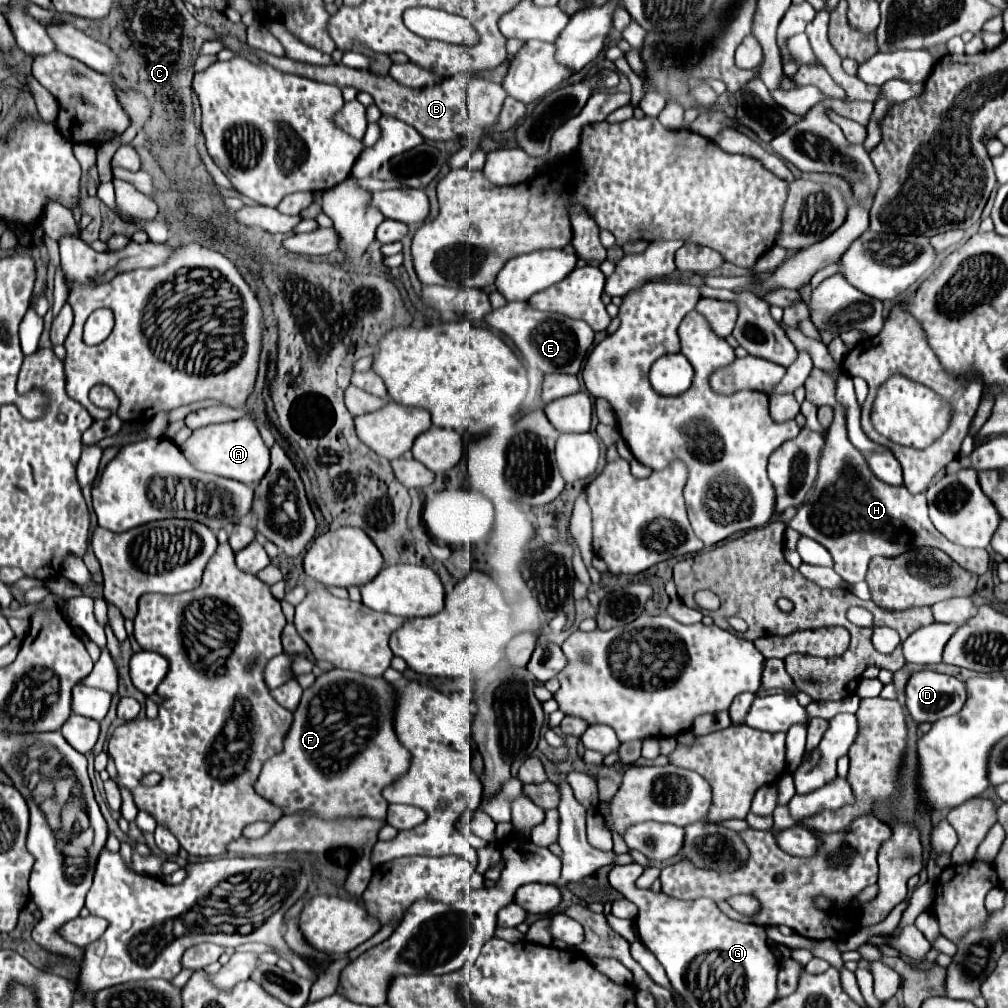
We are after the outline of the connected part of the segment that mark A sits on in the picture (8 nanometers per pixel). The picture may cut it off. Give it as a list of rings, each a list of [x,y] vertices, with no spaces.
[[[242,417],[238,421],[206,425],[192,433],[192,437],[180,447],[186,459],[204,473],[214,473],[240,483],[258,483],[270,467],[270,449],[260,437],[254,419]]]

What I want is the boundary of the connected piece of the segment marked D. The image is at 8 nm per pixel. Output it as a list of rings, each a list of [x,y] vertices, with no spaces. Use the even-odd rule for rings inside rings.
[[[930,669],[914,673],[906,685],[906,707],[912,715],[912,719],[918,723],[924,723],[924,721],[934,723],[942,717],[956,715],[964,707],[966,697],[968,697],[966,685],[960,679],[956,679],[952,675],[942,675],[942,673],[930,671]]]

